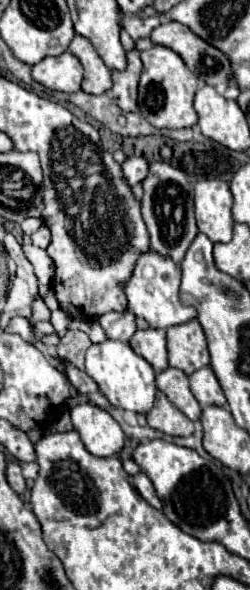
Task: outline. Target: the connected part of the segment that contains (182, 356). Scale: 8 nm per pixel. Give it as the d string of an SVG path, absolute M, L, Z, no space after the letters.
M190 320L190 324L168 328L166 336L168 336L168 362L172 368L178 368L190 376L192 372L210 364L206 336L198 320Z

